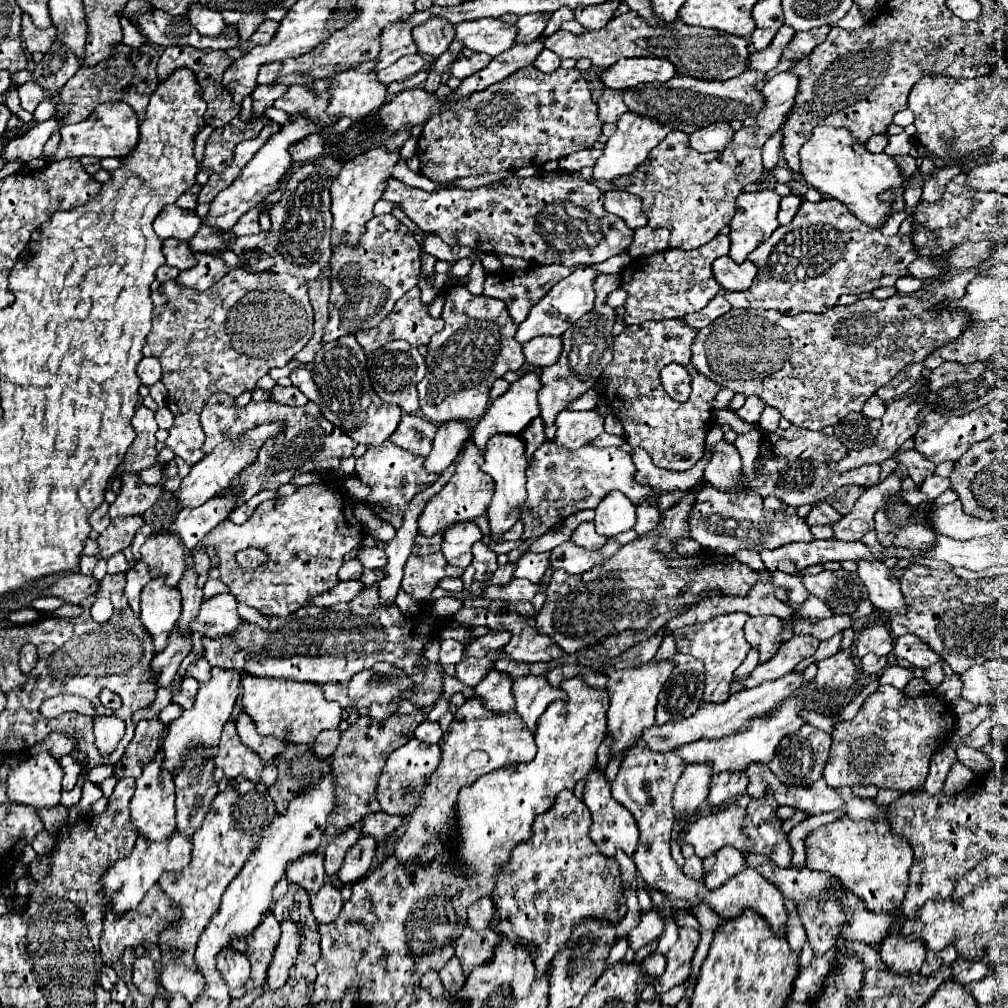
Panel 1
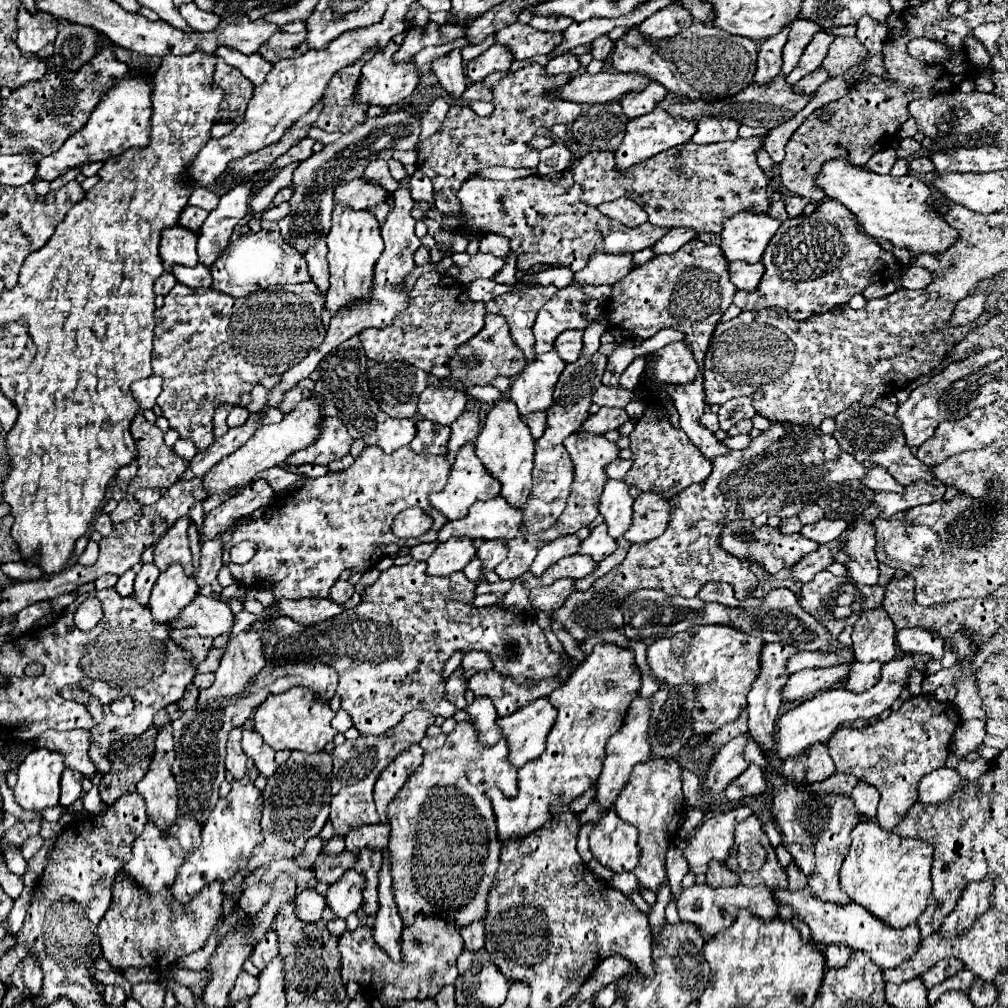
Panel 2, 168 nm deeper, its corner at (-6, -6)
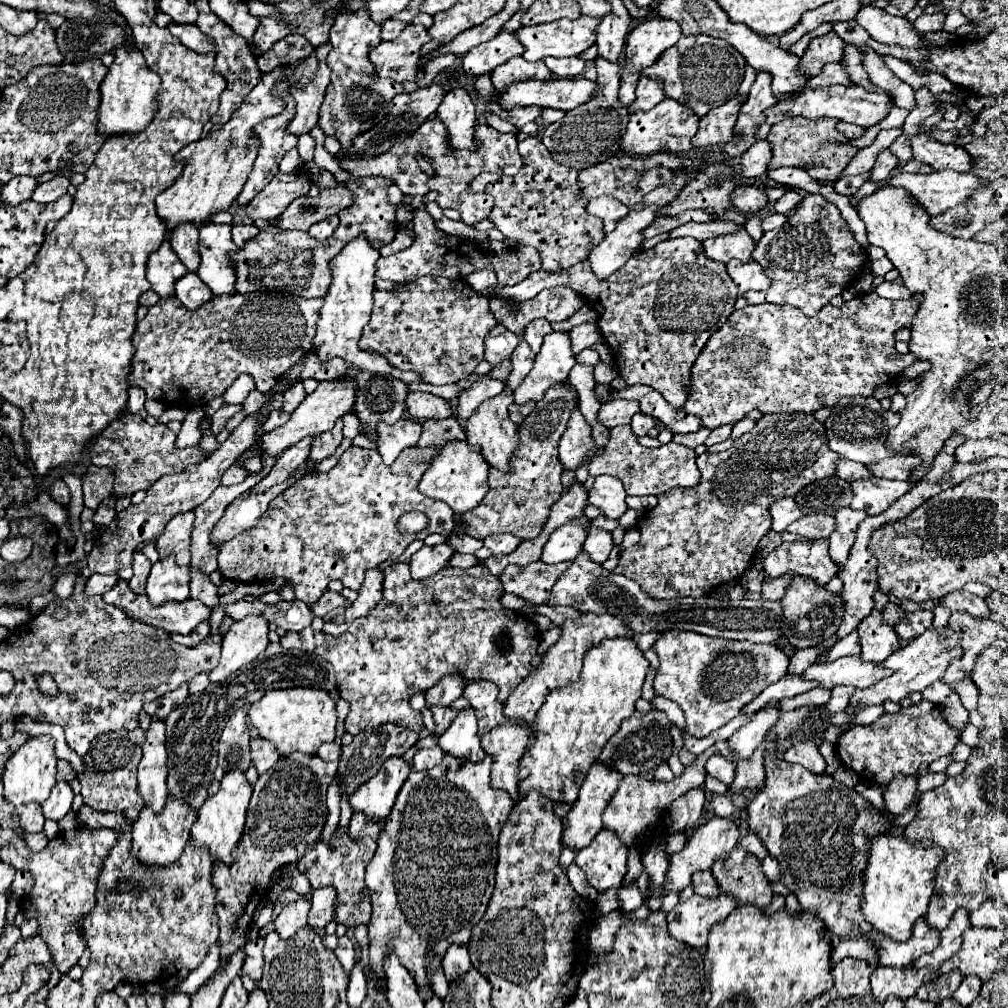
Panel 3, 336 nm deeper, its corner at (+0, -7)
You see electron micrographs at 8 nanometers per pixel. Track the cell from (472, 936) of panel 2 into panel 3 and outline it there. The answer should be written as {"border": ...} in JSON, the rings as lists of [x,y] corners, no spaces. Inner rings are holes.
{"border":[[[451,945],[451,949],[447,949],[445,957],[443,957],[443,971],[449,983],[453,983],[455,979],[459,979],[461,975],[465,975],[471,969],[471,961],[469,961],[469,951],[465,945]]]}

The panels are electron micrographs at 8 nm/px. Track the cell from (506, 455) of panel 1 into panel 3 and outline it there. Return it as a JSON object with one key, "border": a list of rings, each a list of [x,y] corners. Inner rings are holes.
{"border":[[[505,389],[497,397],[483,401],[477,407],[477,411],[467,419],[467,425],[465,425],[467,443],[481,449],[481,455],[487,459],[487,463],[491,467],[497,467],[503,471],[507,471],[507,461],[511,459],[511,453],[515,453],[517,441],[519,441],[517,439],[517,425],[509,419],[509,411],[507,411],[511,403],[513,403],[513,393],[509,389]]]}

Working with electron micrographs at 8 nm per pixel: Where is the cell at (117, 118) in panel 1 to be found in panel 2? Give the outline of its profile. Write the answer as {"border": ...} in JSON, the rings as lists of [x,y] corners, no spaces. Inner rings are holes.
{"border":[[[127,72],[125,78],[117,82],[101,98],[101,104],[97,104],[87,124],[79,132],[71,134],[57,152],[45,156],[39,162],[37,178],[51,182],[53,178],[75,168],[75,164],[81,166],[99,160],[105,162],[113,156],[119,156],[127,148],[145,148],[149,144],[149,118],[151,118],[151,84],[137,78],[133,72]],[[135,102],[141,102],[141,106],[137,106]]]}

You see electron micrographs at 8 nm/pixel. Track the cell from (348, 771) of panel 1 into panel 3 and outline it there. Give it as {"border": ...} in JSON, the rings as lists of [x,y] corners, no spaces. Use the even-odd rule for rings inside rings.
{"border":[[[391,723],[387,725],[379,725],[379,729],[367,729],[359,735],[353,737],[353,743],[343,747],[343,753],[341,753],[341,759],[339,759],[339,779],[341,779],[341,789],[351,795],[359,785],[363,785],[365,781],[369,781],[373,775],[377,775],[377,771],[381,769],[383,761],[387,761],[389,757],[397,755],[401,757],[407,749],[413,747],[413,743],[419,739],[417,733],[409,731],[409,729],[403,729],[403,727],[395,727]]]}

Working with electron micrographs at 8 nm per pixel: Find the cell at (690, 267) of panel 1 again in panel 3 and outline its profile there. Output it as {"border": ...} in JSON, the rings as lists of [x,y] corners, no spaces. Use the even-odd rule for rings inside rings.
{"border":[[[687,237],[667,239],[663,243],[657,243],[651,249],[635,253],[621,269],[617,269],[605,279],[597,277],[591,271],[589,261],[581,261],[579,265],[565,269],[563,273],[547,273],[541,269],[533,273],[531,277],[527,277],[525,281],[521,281],[519,285],[515,285],[515,289],[503,289],[503,293],[507,293],[507,297],[515,297],[517,301],[525,301],[525,299],[533,299],[543,289],[553,289],[559,285],[581,293],[587,299],[587,303],[597,311],[601,335],[613,351],[615,367],[619,375],[623,377],[623,381],[627,385],[639,383],[639,385],[649,385],[657,389],[677,409],[681,409],[683,401],[687,399],[687,393],[683,391],[683,387],[689,381],[691,365],[699,357],[711,333],[727,321],[739,297],[739,289],[727,275],[725,263],[719,263],[719,261],[715,263],[707,259],[703,253],[701,241],[687,239]]]}

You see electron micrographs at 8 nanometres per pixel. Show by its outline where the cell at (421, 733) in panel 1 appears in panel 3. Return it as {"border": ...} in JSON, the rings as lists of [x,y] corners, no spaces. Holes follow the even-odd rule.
{"border":[[[431,747],[431,749],[421,749],[421,751],[417,751],[417,753],[415,753],[415,759],[413,759],[415,771],[425,771],[425,769],[431,769],[431,767],[439,765],[441,759],[443,759],[443,755],[445,755],[445,753],[443,753],[439,747]]]}

